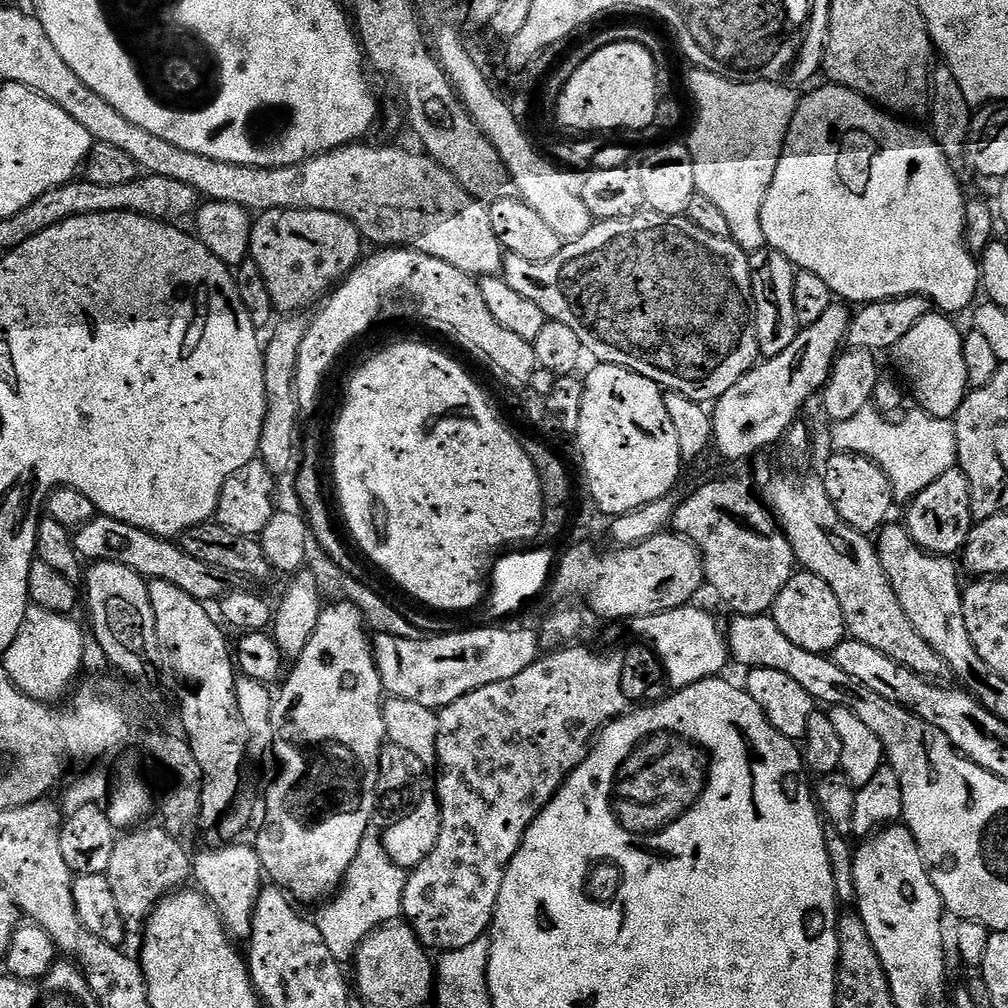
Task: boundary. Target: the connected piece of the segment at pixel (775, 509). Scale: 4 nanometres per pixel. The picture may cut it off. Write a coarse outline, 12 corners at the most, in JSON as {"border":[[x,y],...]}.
{"border":[[819,475],[754,484],[797,565],[842,606],[847,635],[939,681],[875,543]]}

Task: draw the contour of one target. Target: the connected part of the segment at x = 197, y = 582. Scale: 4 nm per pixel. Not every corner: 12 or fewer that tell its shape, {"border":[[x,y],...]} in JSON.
{"border":[[97,514],[75,529],[85,561],[109,560],[201,602],[229,573],[179,543]]}

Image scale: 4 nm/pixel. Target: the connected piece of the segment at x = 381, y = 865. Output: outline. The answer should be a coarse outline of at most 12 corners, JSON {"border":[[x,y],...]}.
{"border":[[364,836],[314,916],[336,960],[401,919],[408,872]]}

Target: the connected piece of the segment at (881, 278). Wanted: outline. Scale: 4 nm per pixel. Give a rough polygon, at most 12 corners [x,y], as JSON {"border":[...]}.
{"border":[[801,99],[762,234],[852,306],[973,307],[966,195],[927,131]]}

